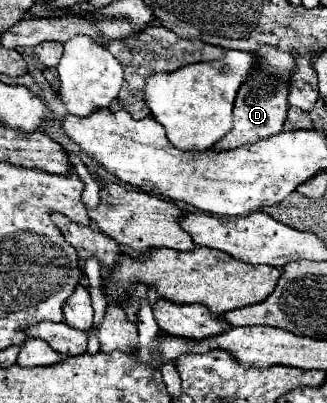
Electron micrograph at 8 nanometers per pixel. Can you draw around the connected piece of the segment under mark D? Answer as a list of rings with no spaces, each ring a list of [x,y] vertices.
[[[262,44],[254,56],[256,64],[250,70],[248,78],[244,80],[244,84],[240,86],[234,102],[234,126],[222,140],[214,144],[214,150],[232,150],[244,144],[254,144],[262,138],[278,134],[286,122],[288,92],[290,92],[292,74],[296,70],[298,52],[284,52],[280,48],[270,48]]]

